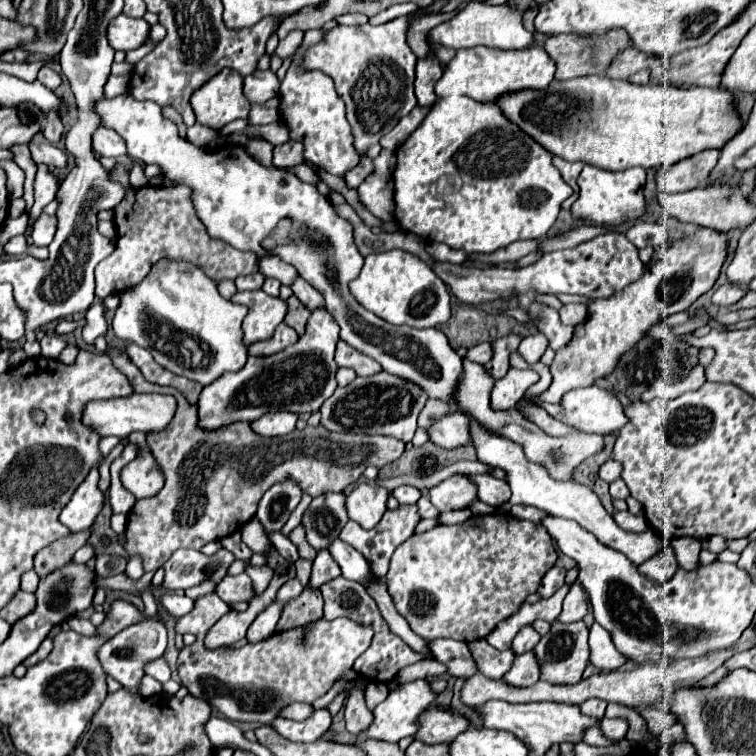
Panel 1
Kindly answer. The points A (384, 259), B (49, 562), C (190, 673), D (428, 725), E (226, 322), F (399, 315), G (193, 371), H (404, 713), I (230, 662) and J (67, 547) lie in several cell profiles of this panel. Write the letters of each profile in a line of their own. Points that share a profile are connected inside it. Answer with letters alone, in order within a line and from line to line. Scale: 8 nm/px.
A F
B J
C I
D
E G
H

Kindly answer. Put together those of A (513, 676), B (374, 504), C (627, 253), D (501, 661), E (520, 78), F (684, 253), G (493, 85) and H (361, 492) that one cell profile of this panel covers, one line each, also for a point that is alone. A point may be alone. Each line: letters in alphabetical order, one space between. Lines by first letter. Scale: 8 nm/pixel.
A
B H
C
D
E G
F

